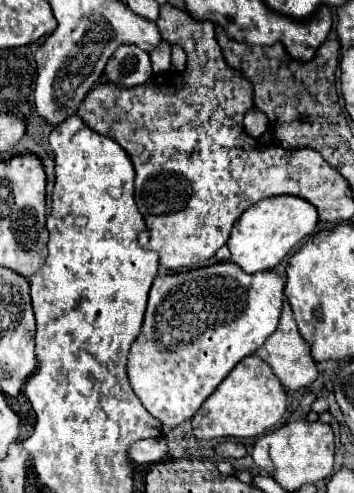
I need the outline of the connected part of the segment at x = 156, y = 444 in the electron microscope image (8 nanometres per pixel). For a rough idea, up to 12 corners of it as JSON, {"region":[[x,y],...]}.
{"region":[[165,437],[143,439],[129,457],[135,463],[159,463],[167,459]]}

